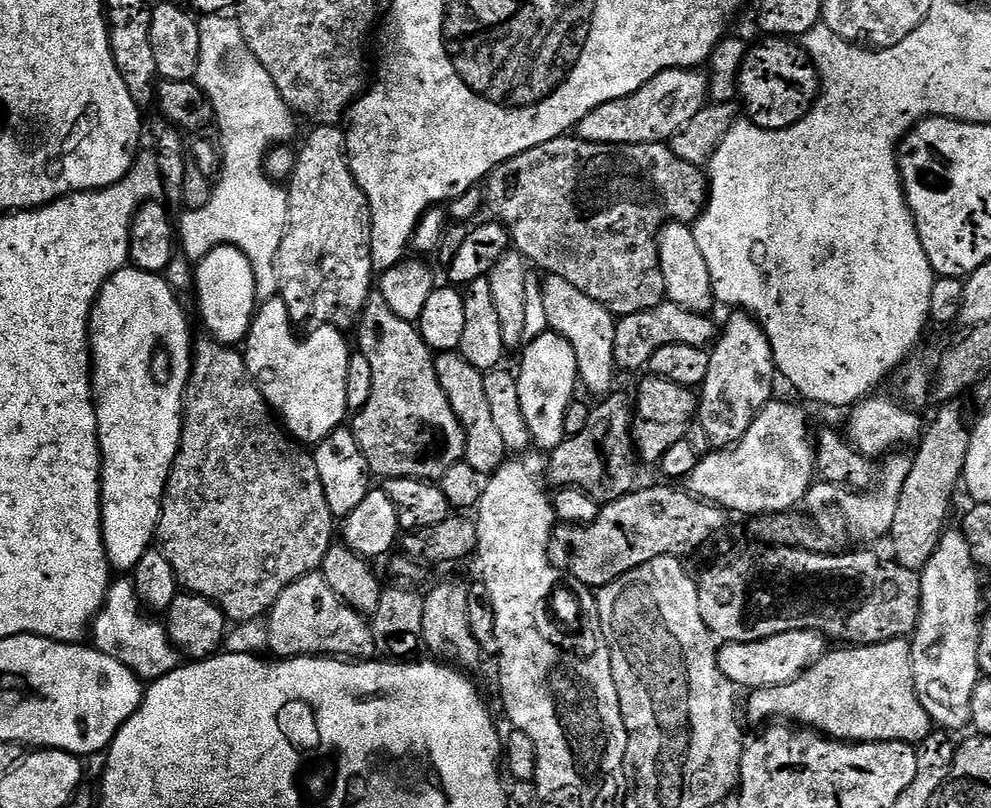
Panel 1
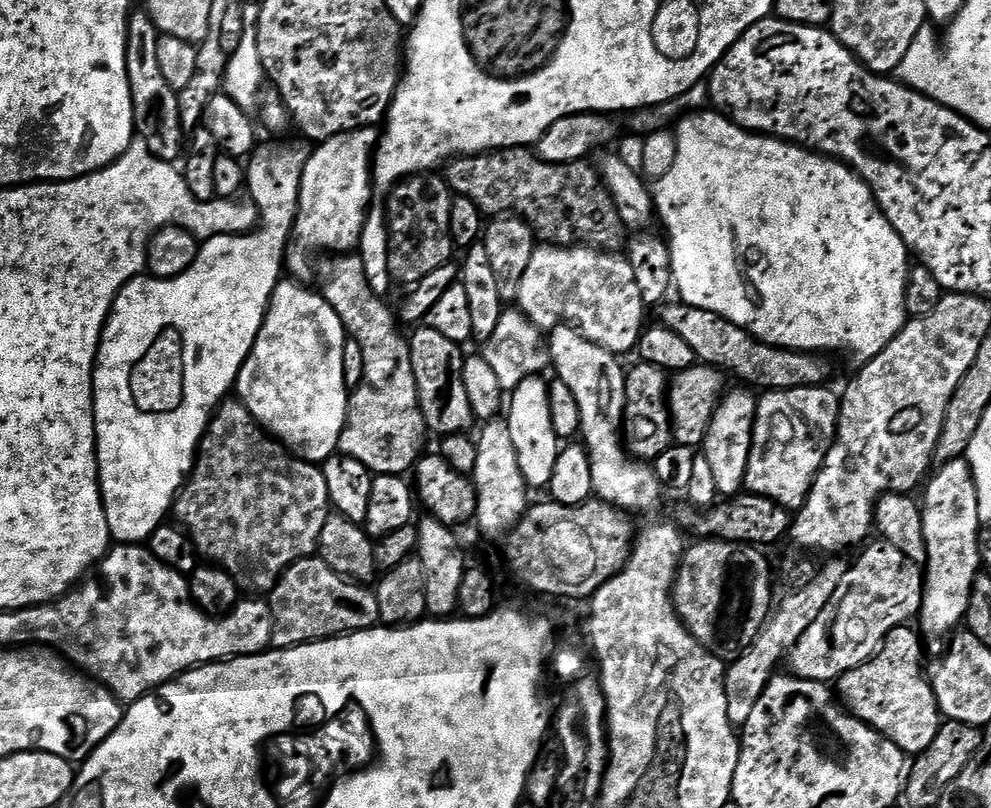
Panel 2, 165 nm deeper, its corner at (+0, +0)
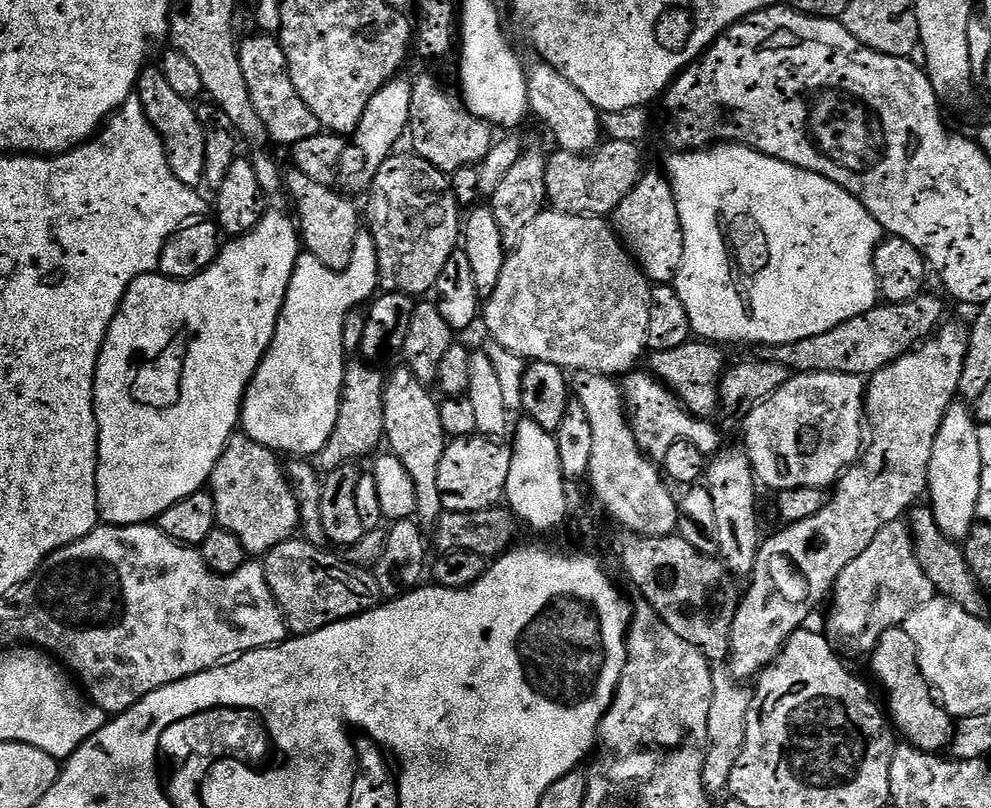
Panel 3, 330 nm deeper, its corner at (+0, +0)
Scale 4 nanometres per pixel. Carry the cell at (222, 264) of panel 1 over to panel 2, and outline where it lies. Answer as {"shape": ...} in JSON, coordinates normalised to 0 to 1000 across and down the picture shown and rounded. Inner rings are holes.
{"shape":[[[279,171],[275,178],[263,177],[261,181],[254,184],[254,192],[249,194],[248,198],[248,238],[251,243],[253,251],[258,254],[258,261],[260,264],[260,276],[257,282],[252,287],[247,287],[240,292],[214,292],[208,298],[205,298],[202,303],[202,312],[196,319],[196,324],[192,329],[192,334],[188,334],[184,339],[180,339],[176,344],[171,347],[160,347],[158,342],[152,339],[142,339],[136,342],[127,354],[123,354],[123,359],[117,363],[117,371],[113,376],[113,386],[109,391],[108,399],[105,400],[105,407],[101,415],[101,431],[97,434],[97,457],[93,459],[93,506],[95,507],[95,522],[97,524],[97,571],[101,578],[101,610],[103,611],[103,621],[105,623],[105,630],[107,631],[107,646],[111,651],[111,661],[113,668],[122,673],[139,673],[142,671],[148,671],[151,666],[151,661],[155,661],[155,656],[161,649],[166,647],[171,642],[172,635],[175,632],[178,615],[182,613],[182,605],[186,603],[189,593],[194,587],[194,579],[198,575],[198,562],[202,557],[202,543],[206,540],[206,533],[210,531],[210,524],[214,520],[214,516],[219,505],[222,504],[224,496],[237,481],[238,469],[240,463],[244,458],[244,453],[248,448],[248,443],[252,438],[252,433],[256,428],[256,423],[260,418],[260,408],[264,408],[266,402],[266,390],[270,387],[270,375],[272,369],[276,364],[279,353],[283,350],[285,345],[285,328],[289,322],[289,308],[295,295],[295,282],[299,277],[299,261],[303,254],[303,222],[305,215],[309,210],[309,200],[315,194],[316,179],[312,177],[310,172],[298,171],[299,173],[287,173],[291,171]]]}

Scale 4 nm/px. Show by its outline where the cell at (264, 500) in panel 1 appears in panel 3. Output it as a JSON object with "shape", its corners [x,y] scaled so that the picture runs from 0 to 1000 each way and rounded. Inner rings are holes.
{"shape":[[[235,537],[226,553],[226,559],[214,583],[212,608],[218,627],[218,646],[221,652],[227,653],[240,671],[244,671],[247,684],[254,691],[265,689],[267,683],[276,681],[285,671],[296,667],[303,653],[303,627],[299,613],[289,588],[288,580],[283,579],[280,561],[265,554],[251,540]]]}

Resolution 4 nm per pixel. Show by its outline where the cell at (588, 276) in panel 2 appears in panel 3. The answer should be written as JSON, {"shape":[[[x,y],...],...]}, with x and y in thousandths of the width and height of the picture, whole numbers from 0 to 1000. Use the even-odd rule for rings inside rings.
{"shape":[[[550,260],[544,262],[527,285],[525,296],[521,298],[519,306],[512,313],[507,339],[503,344],[503,354],[497,359],[496,365],[491,368],[486,381],[486,401],[492,405],[495,420],[513,436],[518,436],[520,441],[525,441],[531,448],[554,448],[572,459],[586,460],[594,464],[623,467],[639,459],[642,447],[645,446],[648,436],[653,432],[654,420],[652,408],[655,407],[655,379],[657,376],[657,350],[650,340],[649,333],[642,325],[638,314],[628,301],[625,291],[614,278],[615,274],[607,267],[580,267],[574,262],[562,262],[560,260]]]}

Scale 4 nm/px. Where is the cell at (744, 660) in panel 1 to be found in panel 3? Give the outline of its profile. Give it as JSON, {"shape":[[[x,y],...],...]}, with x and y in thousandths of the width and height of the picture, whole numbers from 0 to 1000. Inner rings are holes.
{"shape":[[[911,642],[903,644],[898,646],[898,651],[886,656],[882,671],[878,671],[878,676],[874,676],[874,681],[870,681],[870,686],[866,686],[866,691],[862,691],[862,696],[858,696],[850,710],[846,710],[844,725],[838,734],[840,754],[836,757],[835,786],[840,790],[845,787],[850,796],[856,797],[860,807],[879,808],[894,780],[909,776],[919,757],[942,741],[938,715],[934,715],[928,692],[924,689],[921,660],[916,660],[912,647]]]}

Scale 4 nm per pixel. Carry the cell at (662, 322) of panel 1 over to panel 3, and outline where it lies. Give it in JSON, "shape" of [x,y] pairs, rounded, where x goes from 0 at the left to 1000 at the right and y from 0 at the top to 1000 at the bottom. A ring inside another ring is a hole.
{"shape":[[[929,364],[925,371],[910,376],[896,376],[874,384],[874,389],[866,389],[866,394],[858,394],[858,399],[850,399],[850,403],[842,403],[842,408],[834,408],[834,413],[821,413],[821,418],[809,418],[809,423],[800,426],[784,426],[776,429],[773,436],[774,444],[803,463],[813,460],[828,460],[829,463],[858,463],[875,468],[890,458],[907,441],[913,441],[925,426],[936,420],[941,411],[950,405],[953,391],[953,376],[945,366]]]}

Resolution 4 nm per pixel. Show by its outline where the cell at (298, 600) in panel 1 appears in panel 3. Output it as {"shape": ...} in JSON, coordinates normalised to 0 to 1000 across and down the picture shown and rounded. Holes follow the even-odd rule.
{"shape":[[[296,666],[267,683],[264,689],[268,720],[296,788],[317,785],[343,767],[364,762],[366,757],[380,751],[384,741],[378,712],[374,707],[360,705],[346,692],[343,694],[330,688],[325,679],[306,666]]]}

